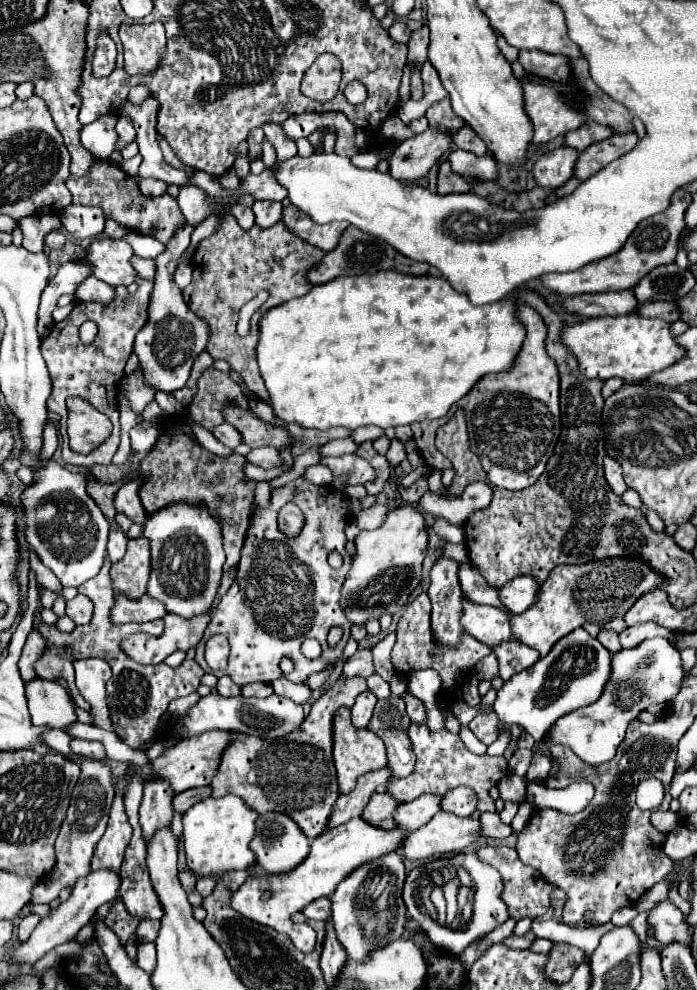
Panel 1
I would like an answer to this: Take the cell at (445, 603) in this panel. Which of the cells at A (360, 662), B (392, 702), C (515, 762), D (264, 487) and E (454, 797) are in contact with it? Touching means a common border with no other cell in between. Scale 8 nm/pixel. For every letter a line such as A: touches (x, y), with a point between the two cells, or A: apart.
A: apart
B: apart
C: apart
D: apart
E: apart

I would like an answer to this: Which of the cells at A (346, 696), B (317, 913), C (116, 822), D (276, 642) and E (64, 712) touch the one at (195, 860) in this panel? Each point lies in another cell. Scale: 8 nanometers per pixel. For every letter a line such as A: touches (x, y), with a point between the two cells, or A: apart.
A: touches (241, 798)
B: apart
C: apart
D: apart
E: apart

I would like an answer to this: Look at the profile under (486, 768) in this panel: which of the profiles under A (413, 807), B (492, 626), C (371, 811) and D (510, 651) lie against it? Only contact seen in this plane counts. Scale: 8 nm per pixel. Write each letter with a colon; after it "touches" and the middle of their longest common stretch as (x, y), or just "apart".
A: touches (421, 795)
B: apart
C: touches (393, 796)
D: apart

